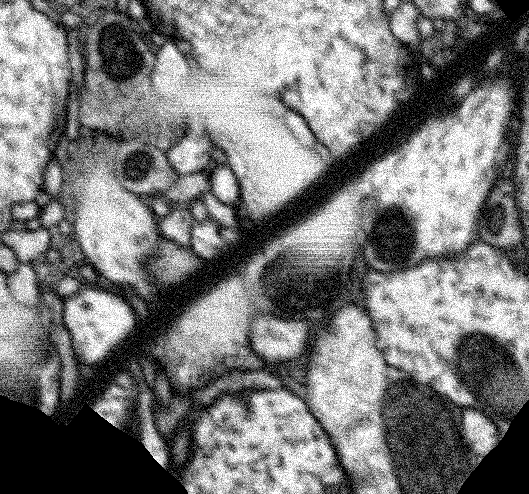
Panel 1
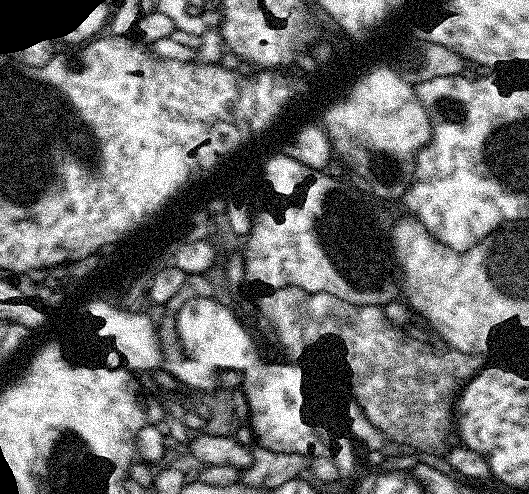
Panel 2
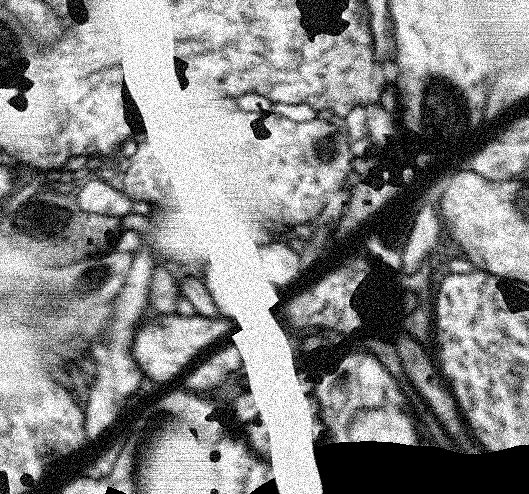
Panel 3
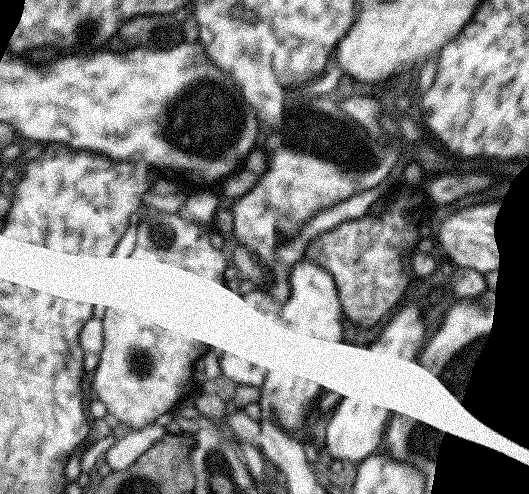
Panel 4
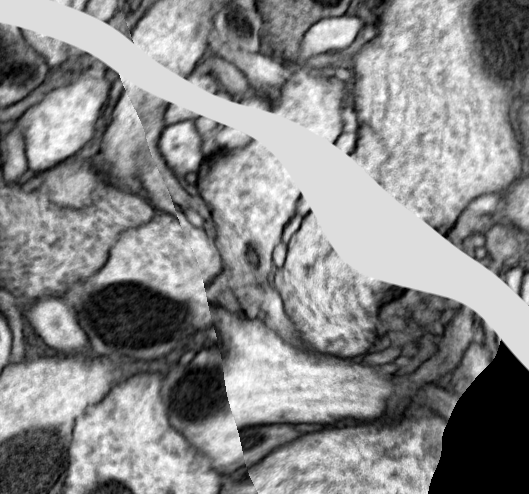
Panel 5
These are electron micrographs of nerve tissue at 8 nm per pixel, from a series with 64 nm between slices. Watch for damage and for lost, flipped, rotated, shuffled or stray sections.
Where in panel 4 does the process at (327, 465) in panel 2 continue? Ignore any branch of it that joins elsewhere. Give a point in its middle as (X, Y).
(468, 283)

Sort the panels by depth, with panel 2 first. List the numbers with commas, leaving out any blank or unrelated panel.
2, 1, 5, 3, 4

